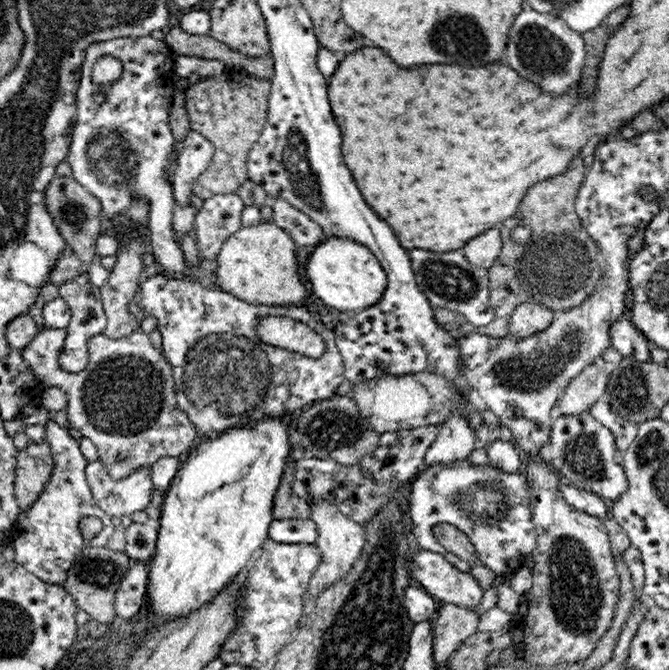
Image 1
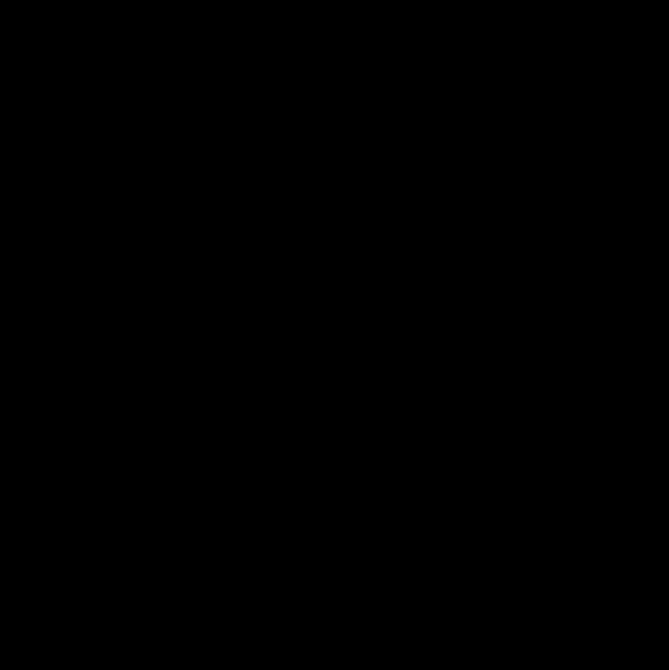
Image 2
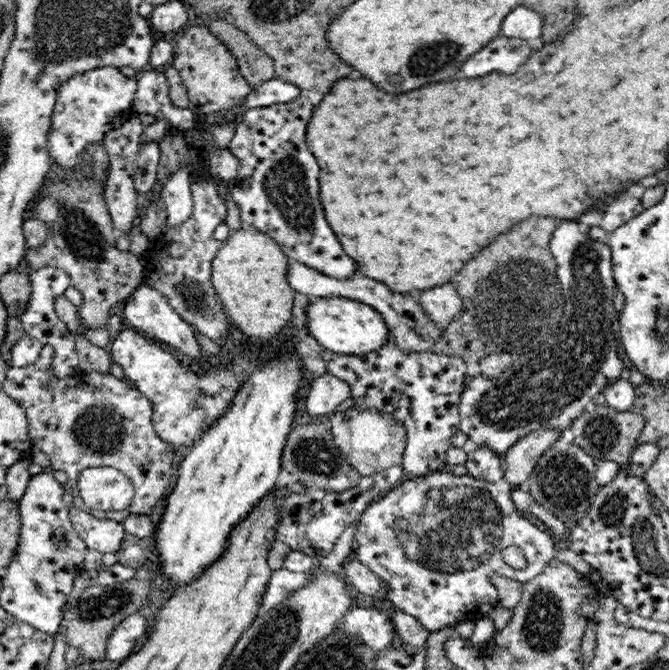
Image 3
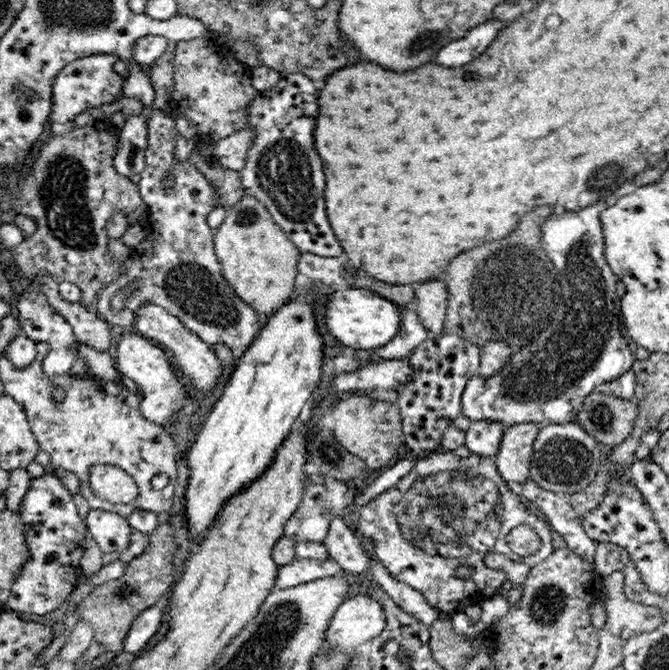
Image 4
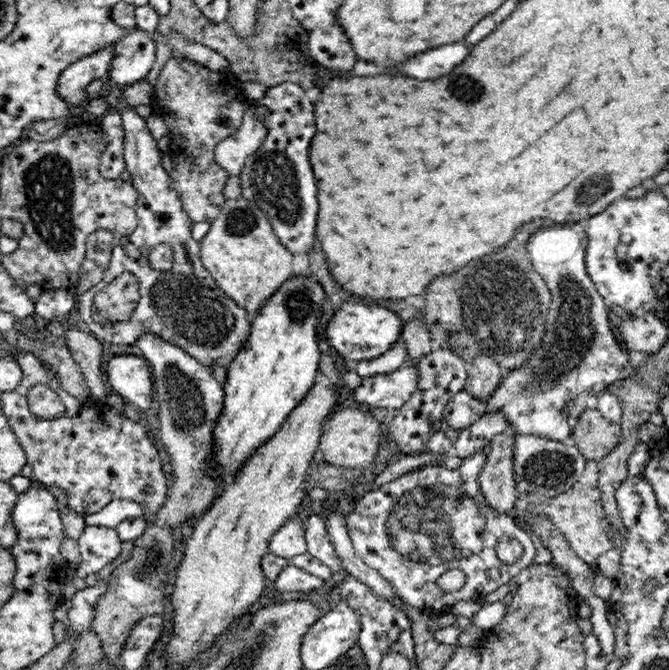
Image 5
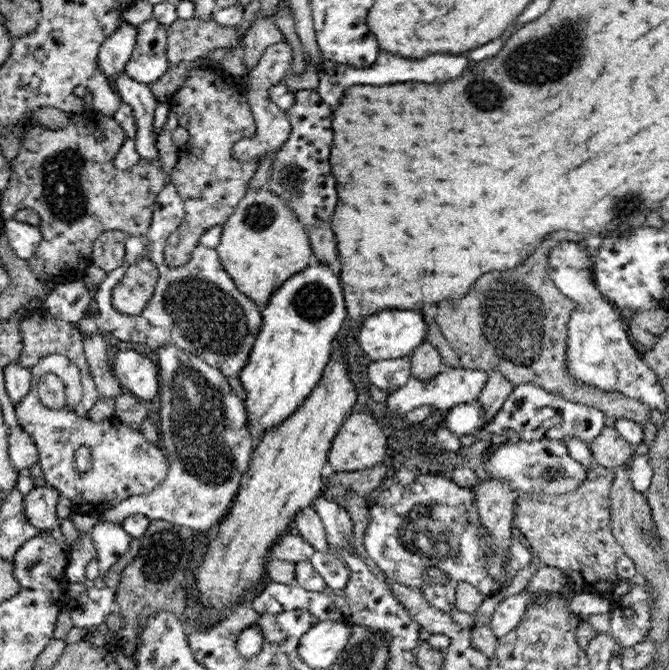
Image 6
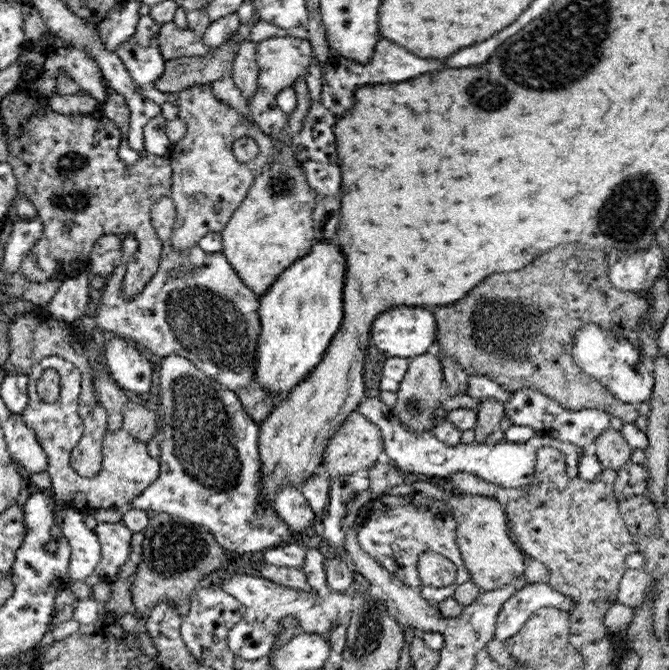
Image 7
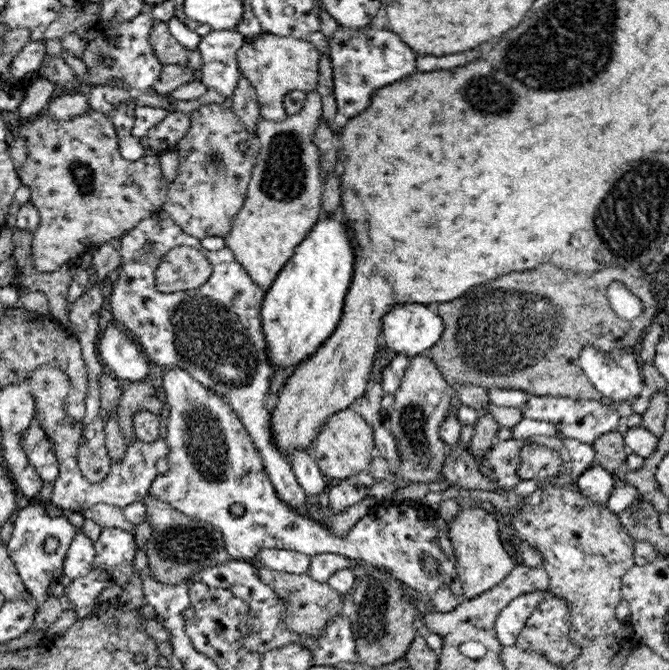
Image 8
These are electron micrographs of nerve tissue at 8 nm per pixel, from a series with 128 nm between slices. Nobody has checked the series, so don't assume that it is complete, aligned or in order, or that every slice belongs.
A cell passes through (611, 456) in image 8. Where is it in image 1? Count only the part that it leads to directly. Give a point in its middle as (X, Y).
(636, 391)

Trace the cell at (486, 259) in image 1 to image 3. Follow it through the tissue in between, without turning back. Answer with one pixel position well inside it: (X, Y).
(442, 303)

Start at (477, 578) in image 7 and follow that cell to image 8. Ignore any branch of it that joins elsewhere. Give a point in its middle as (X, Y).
(482, 562)

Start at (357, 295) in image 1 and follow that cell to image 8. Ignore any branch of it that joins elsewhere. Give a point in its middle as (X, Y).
(410, 329)

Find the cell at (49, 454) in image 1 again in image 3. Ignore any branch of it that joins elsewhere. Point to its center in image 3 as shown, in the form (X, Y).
(7, 529)

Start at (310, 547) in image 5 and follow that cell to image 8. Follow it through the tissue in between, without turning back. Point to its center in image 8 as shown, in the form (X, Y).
(215, 332)

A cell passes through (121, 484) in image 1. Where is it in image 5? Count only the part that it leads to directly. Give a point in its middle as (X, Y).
(99, 546)

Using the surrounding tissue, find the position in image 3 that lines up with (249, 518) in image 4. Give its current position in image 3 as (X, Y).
(245, 528)

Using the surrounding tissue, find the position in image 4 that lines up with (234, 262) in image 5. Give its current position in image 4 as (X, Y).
(246, 252)

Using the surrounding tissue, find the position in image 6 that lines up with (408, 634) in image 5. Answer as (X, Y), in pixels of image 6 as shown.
(413, 638)

